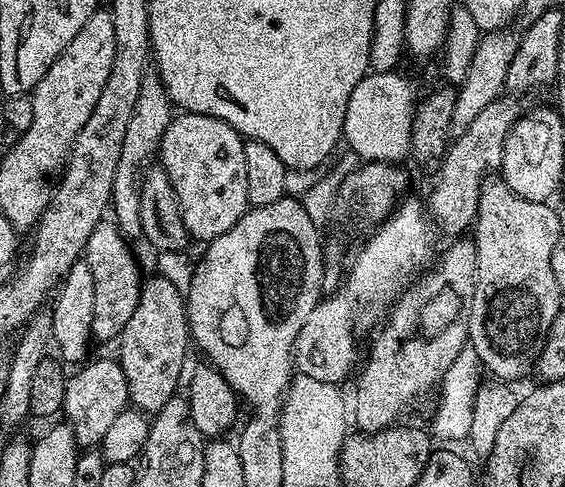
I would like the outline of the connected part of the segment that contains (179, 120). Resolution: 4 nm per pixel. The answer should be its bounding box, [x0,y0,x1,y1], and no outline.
[159,112,250,243]

